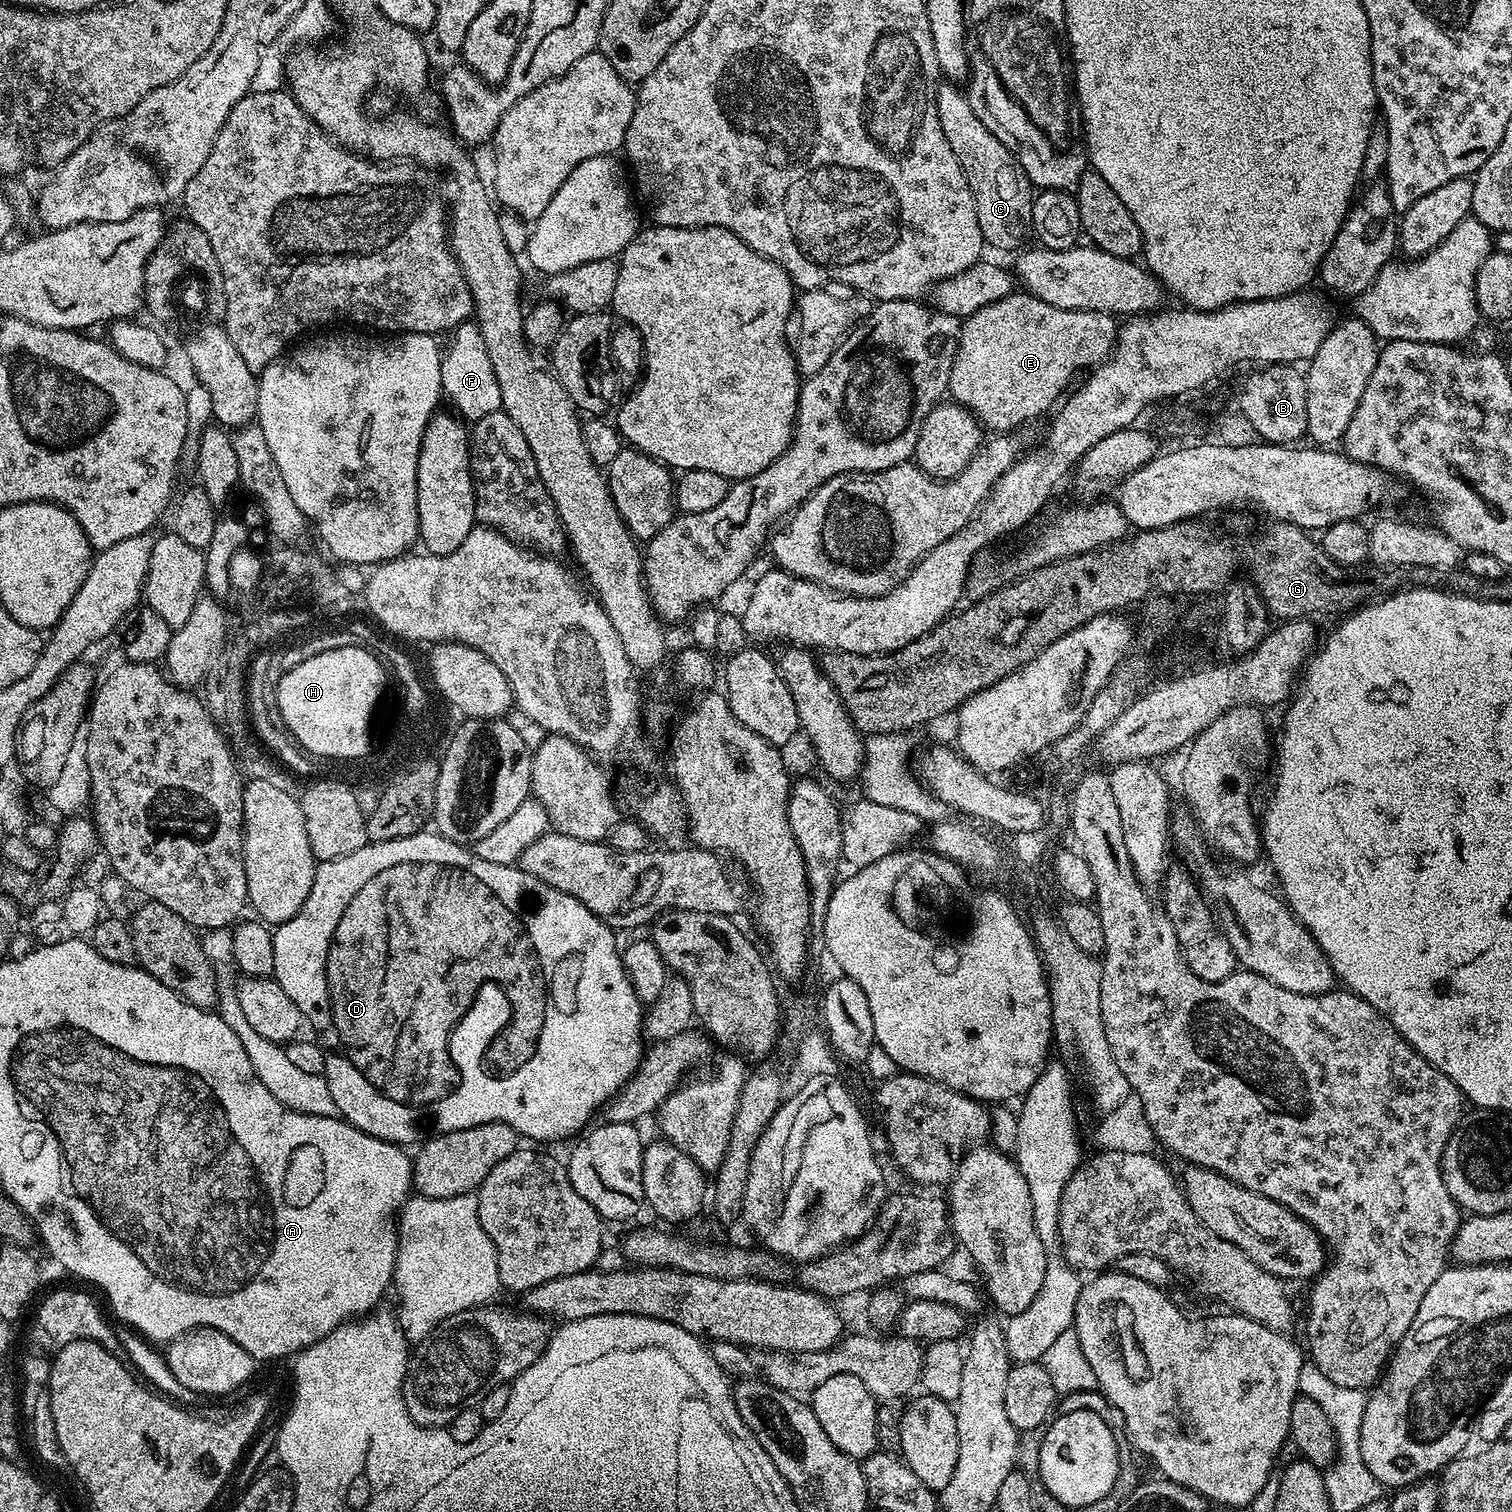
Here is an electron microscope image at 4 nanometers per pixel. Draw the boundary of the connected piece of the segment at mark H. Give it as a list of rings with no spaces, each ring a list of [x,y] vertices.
[[[342,646],[308,658],[285,673],[277,686],[277,708],[305,751],[336,752],[336,762],[364,752],[364,744],[374,731],[372,715],[384,692],[383,667],[375,651]]]

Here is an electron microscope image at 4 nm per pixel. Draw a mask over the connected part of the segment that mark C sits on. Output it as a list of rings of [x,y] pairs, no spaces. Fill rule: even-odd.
[[[941,83],[936,90],[936,105],[942,134],[946,134],[946,142],[950,142],[950,150],[954,150],[954,158],[958,158],[966,174],[966,182],[974,194],[974,210],[978,214],[978,226],[985,245],[989,249],[1019,249],[1019,244],[1030,236],[1034,197],[1034,185],[1024,167],[1005,144],[998,142],[998,138],[982,126],[982,118],[970,110],[967,95],[957,85]]]

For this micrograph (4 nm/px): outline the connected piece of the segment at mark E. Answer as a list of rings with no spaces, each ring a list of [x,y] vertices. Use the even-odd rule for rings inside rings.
[[[1014,290],[1006,298],[963,317],[947,395],[973,412],[985,429],[1011,433],[1016,430],[1012,428],[1051,409],[1065,395],[1064,387],[1076,372],[1103,364],[1116,347],[1117,331],[1115,315],[1050,306],[1037,296]]]

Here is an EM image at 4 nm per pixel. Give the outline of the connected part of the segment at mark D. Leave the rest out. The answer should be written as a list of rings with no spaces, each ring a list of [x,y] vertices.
[[[425,830],[414,833],[410,838],[369,842],[362,845],[358,850],[354,850],[354,854],[346,854],[342,858],[317,863],[316,881],[302,906],[302,910],[298,910],[298,914],[294,914],[294,918],[290,918],[284,924],[279,925],[272,937],[274,942],[274,978],[282,986],[282,990],[286,990],[286,994],[290,994],[290,998],[294,998],[294,1006],[298,1006],[298,1010],[304,1015],[305,1021],[309,1025],[313,1024],[320,1031],[318,1040],[326,1053],[326,1066],[323,1075],[328,1080],[330,1095],[334,1098],[334,1106],[338,1106],[340,1116],[348,1123],[353,1124],[355,1128],[360,1128],[366,1134],[376,1136],[380,1140],[409,1146],[408,1144],[412,1143],[415,1145],[425,1134],[453,1132],[454,1130],[473,1128],[479,1124],[489,1124],[501,1120],[503,1124],[513,1128],[517,1137],[520,1138],[529,1136],[532,1140],[564,1140],[567,1136],[573,1135],[572,1137],[575,1137],[577,1134],[583,1133],[589,1127],[590,1121],[588,1119],[596,1111],[597,1115],[636,1075],[646,1051],[646,1029],[644,1027],[646,1008],[638,998],[630,978],[624,973],[622,952],[618,944],[616,948],[616,936],[617,933],[590,910],[586,910],[586,906],[582,906],[582,902],[578,902],[578,898],[567,896],[562,890],[554,890],[550,886],[546,886],[538,878],[521,872],[519,867],[486,862],[482,858],[478,858],[475,851],[469,850],[465,845],[455,844],[453,840],[446,839],[445,836],[441,836],[435,830]]]

